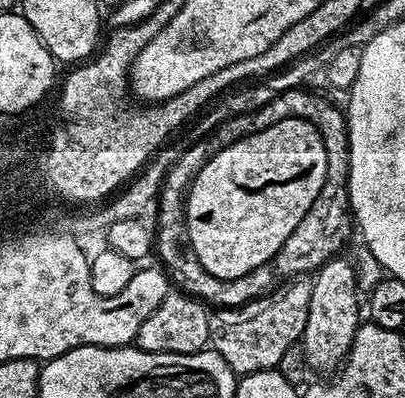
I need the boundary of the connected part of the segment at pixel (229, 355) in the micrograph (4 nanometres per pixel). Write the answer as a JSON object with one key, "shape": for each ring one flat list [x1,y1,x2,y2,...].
{"shape":[[296,279,291,283,293,285,280,285,267,296,248,301,236,309,217,308,211,314,208,336,211,348,222,355,233,373,243,375,275,369,286,347,297,344,303,338,306,315,310,311,312,281]]}

